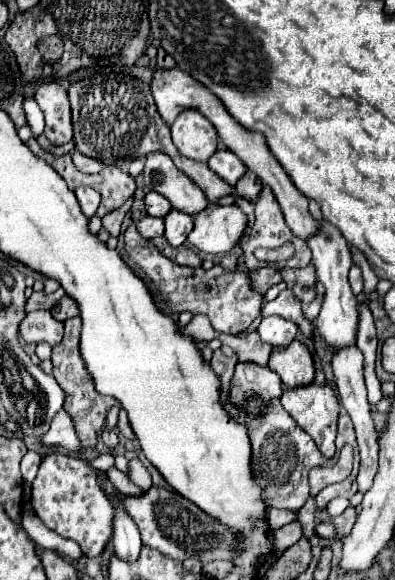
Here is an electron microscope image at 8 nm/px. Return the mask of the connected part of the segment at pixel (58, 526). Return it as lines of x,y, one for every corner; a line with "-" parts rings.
46,454
38,476
32,482
32,508
36,516
62,538
74,540
86,556
100,556
106,542
112,538
112,500
102,492
96,472
70,454

